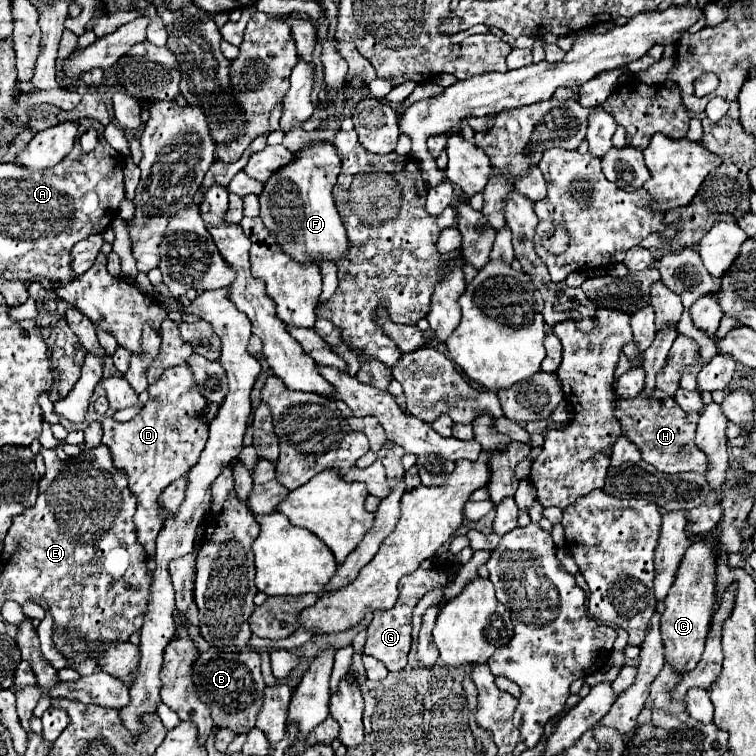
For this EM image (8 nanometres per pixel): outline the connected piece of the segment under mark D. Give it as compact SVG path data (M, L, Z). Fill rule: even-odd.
M189 363L169 367L161 379L149 385L149 401L141 413L127 421L117 423L111 417L103 419L103 439L101 443L109 447L113 465L123 471L129 479L129 489L137 497L137 537L149 557L155 555L155 539L161 531L161 525L169 513L157 509L157 497L173 481L183 477L197 461L207 441L207 425L201 421L201 411L205 397L199 393L193 371Z

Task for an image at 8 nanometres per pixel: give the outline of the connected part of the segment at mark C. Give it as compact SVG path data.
M705 541L701 545L691 545L681 561L673 589L665 599L665 611L661 615L661 639L665 647L665 661L677 669L677 673L693 671L699 663L705 639L711 623L713 609L713 551Z

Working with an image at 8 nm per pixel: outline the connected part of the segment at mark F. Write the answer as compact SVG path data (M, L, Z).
M331 143L303 147L295 161L273 173L259 195L265 227L277 237L277 243L297 261L329 259L337 263L349 249L349 239L333 201L333 187L341 169L341 159Z

